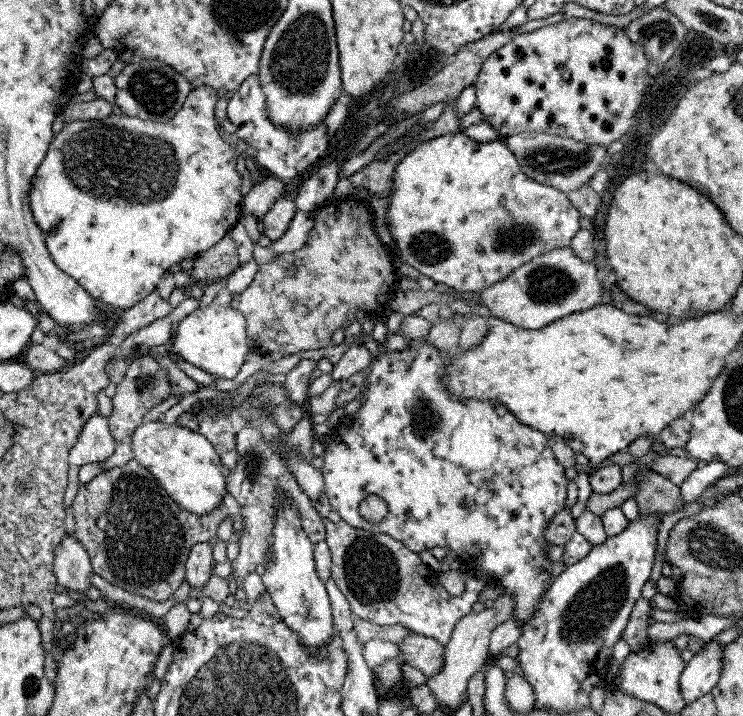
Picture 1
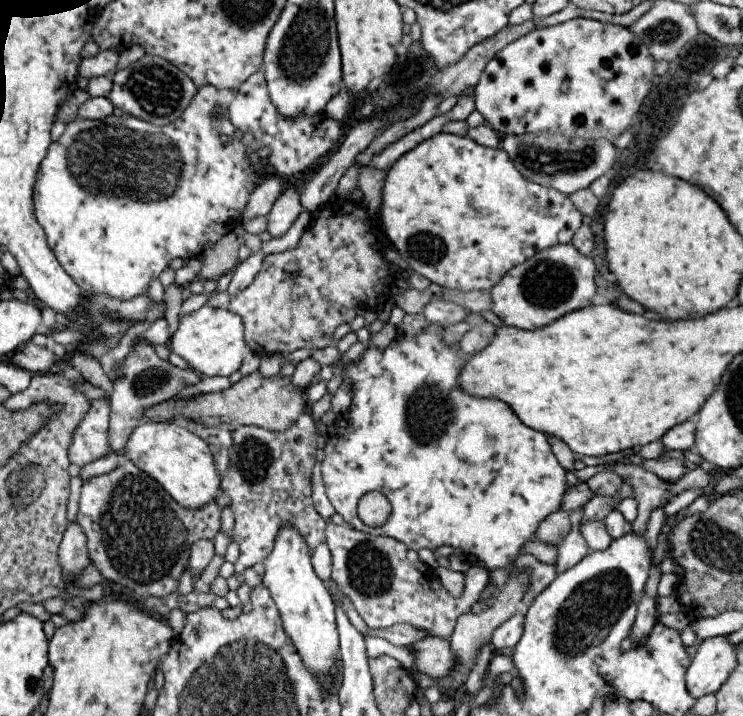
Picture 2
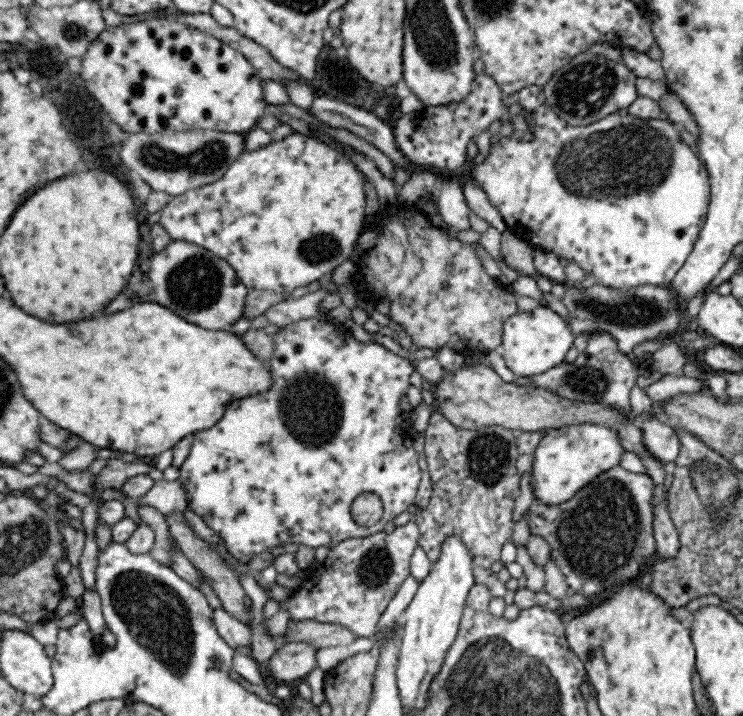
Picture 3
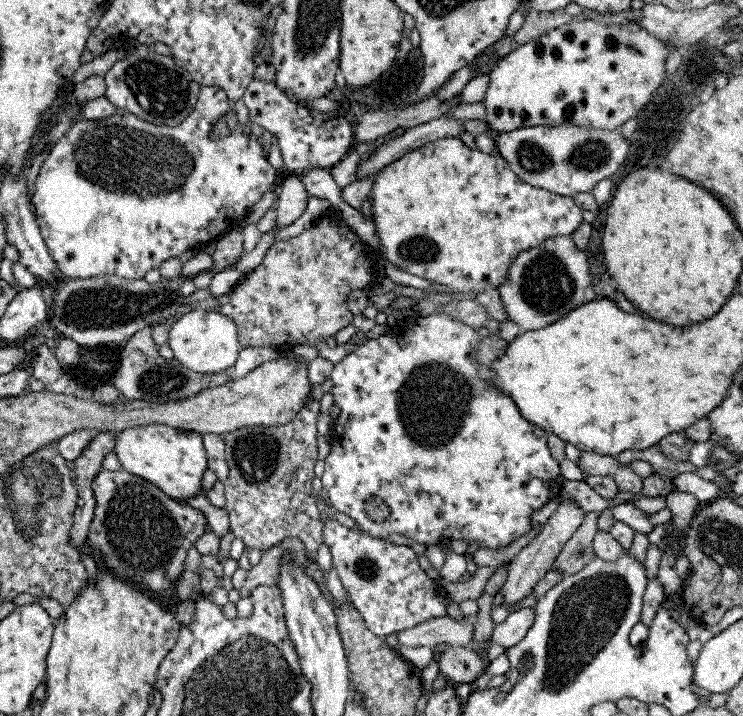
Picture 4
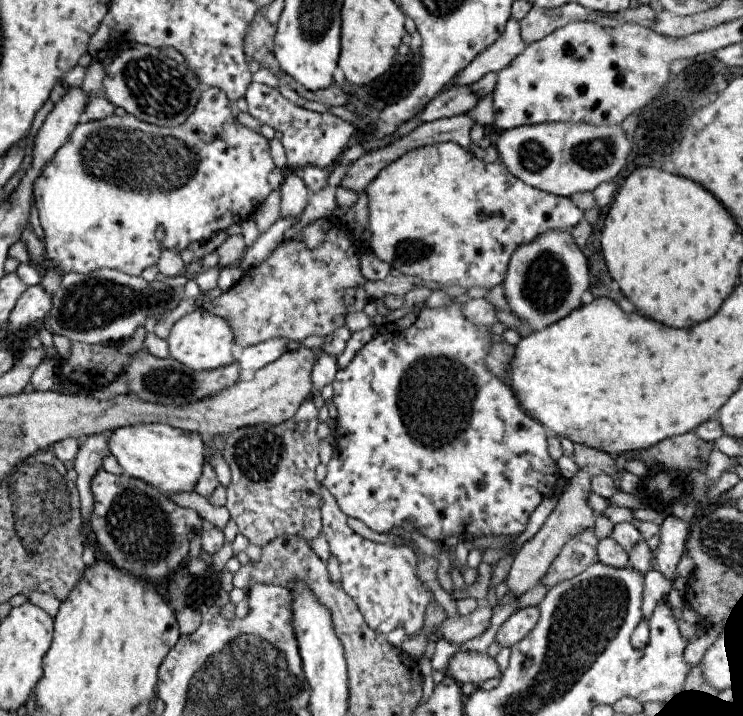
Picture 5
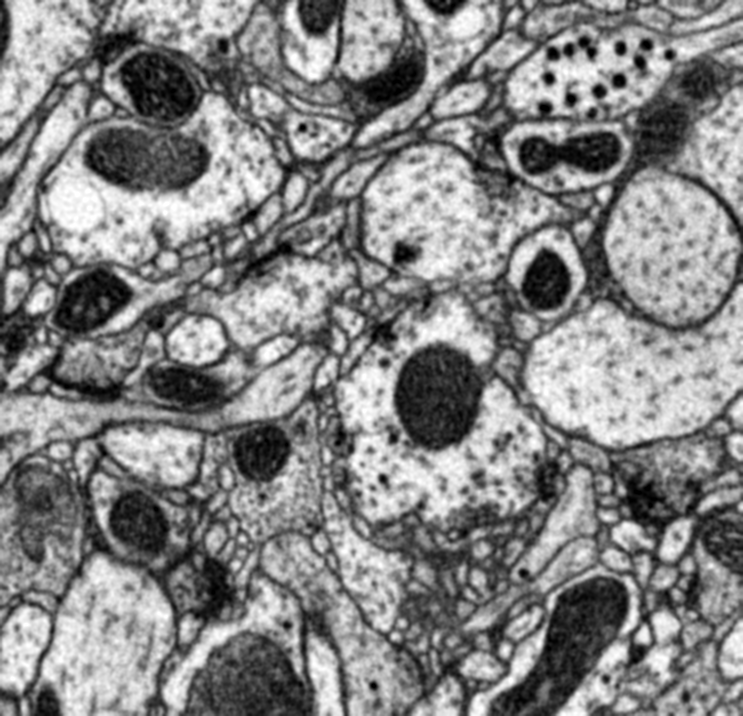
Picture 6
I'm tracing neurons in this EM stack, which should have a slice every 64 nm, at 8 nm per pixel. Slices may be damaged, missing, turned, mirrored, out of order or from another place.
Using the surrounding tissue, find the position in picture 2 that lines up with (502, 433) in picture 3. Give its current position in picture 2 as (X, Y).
(240, 433)

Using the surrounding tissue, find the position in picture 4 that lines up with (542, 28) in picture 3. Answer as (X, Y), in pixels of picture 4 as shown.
(200, 28)

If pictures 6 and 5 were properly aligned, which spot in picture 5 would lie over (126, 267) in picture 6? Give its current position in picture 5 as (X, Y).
(126, 267)

